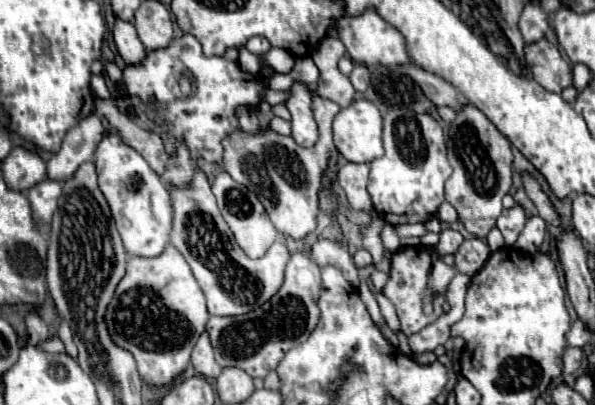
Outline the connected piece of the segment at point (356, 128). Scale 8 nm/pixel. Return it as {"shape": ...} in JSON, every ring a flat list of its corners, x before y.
{"shape":[[355,100,351,106,339,110,339,114,333,120,333,140,341,156,345,156,349,162,373,162,375,158,383,156,383,118,379,108,369,100]]}

